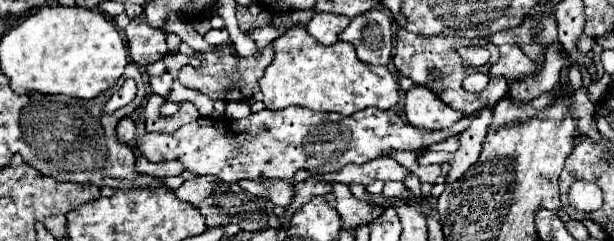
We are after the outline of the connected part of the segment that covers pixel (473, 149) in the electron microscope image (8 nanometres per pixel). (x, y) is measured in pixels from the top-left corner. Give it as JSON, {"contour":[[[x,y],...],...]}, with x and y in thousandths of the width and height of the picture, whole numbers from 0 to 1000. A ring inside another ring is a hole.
{"contour":[[[787,452],[783,477],[777,494],[770,494],[764,544],[754,544],[748,560],[748,618],[741,635],[728,635],[723,627],[691,631],[682,647],[682,676],[687,685],[731,676],[735,710],[728,726],[728,751],[723,763],[705,768],[702,817],[713,822],[730,763],[751,743],[757,726],[757,710],[777,676],[780,635],[783,635],[783,602],[790,577],[790,552],[800,519],[800,452]]]}

